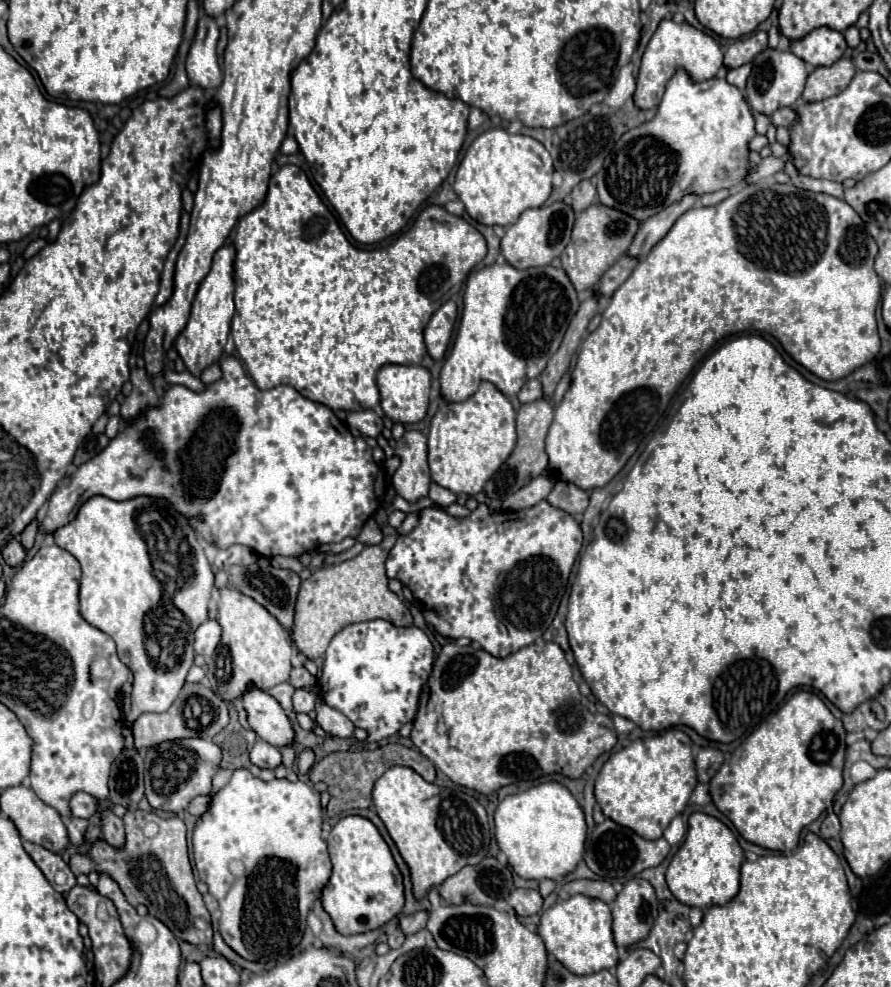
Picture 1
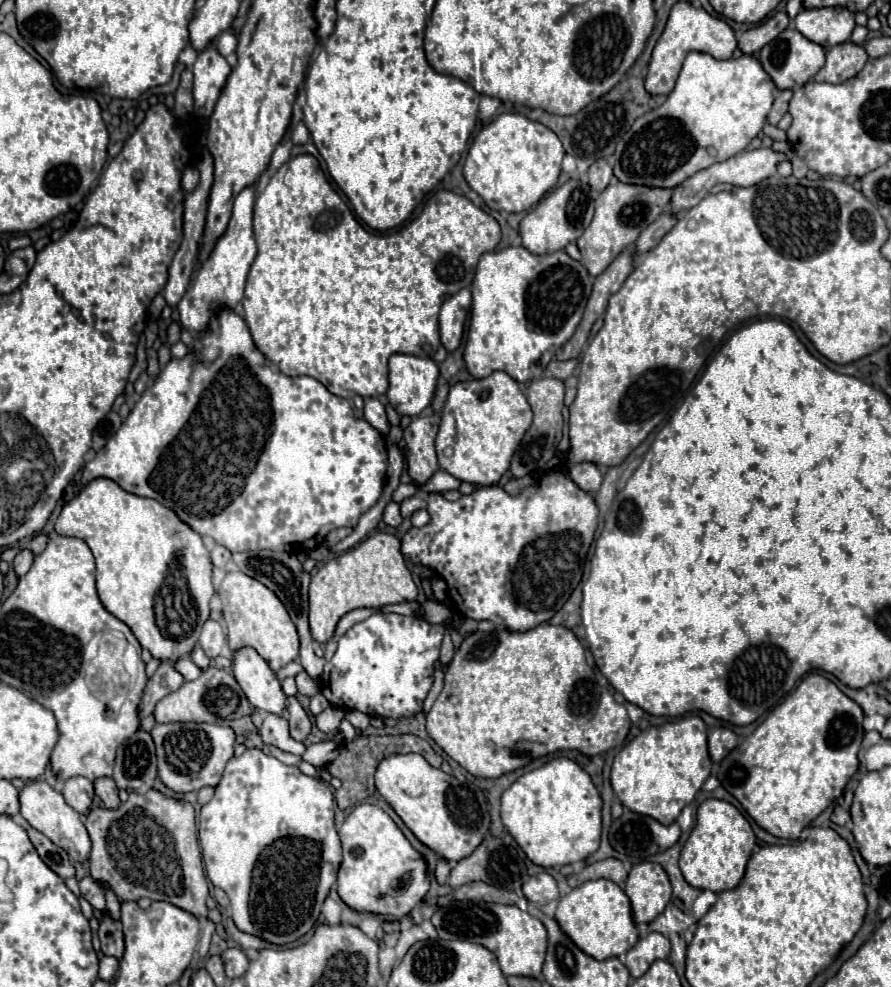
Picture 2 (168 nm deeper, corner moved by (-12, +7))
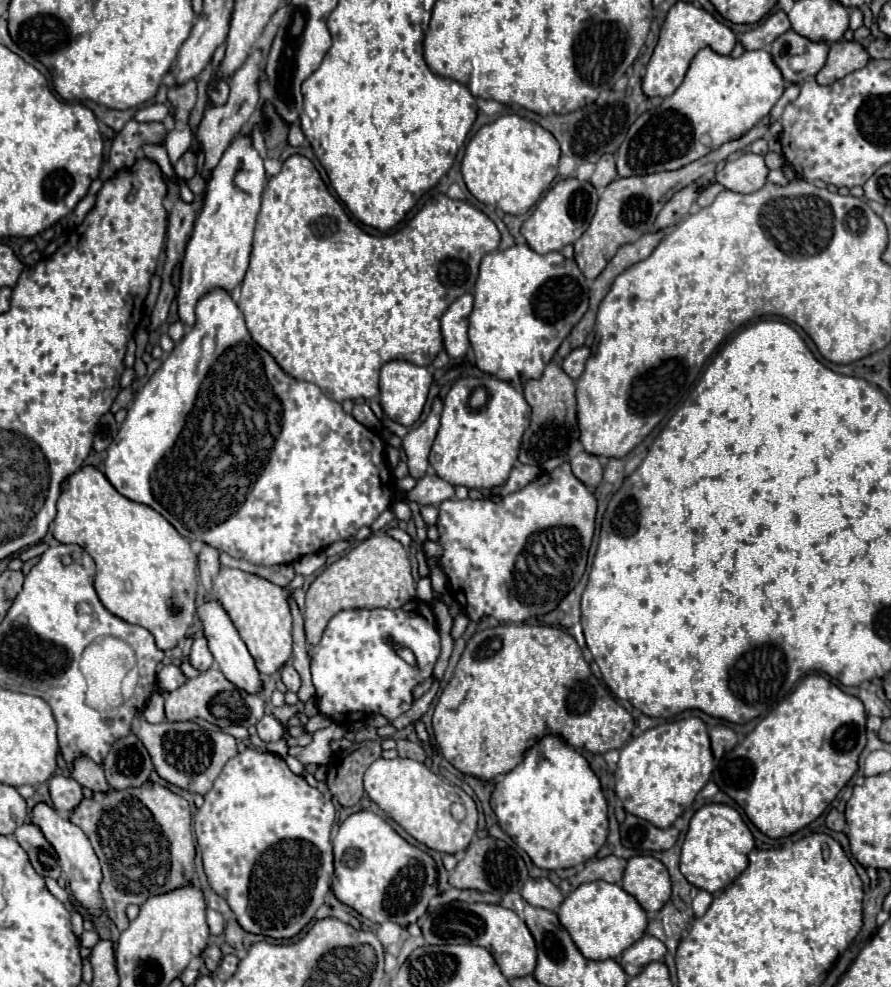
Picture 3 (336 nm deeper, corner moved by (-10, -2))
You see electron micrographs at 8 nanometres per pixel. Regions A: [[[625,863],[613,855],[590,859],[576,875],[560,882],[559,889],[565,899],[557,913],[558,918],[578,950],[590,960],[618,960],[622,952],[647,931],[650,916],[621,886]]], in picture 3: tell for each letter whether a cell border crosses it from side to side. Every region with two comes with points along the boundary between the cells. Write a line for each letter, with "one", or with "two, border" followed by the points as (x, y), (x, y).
A: two, border (620, 885), (603, 879), (594, 879), (580, 883), (565, 897)

